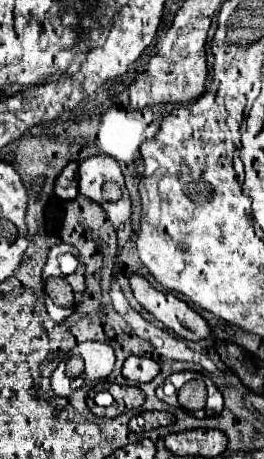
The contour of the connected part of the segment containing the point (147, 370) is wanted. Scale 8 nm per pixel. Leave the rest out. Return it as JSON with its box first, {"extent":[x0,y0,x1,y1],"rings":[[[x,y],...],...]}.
{"extent":[123,357,159,385],"rings":[[[127,357],[123,363],[123,377],[141,385],[141,383],[149,383],[159,375],[159,365],[149,359],[149,357]]]}

